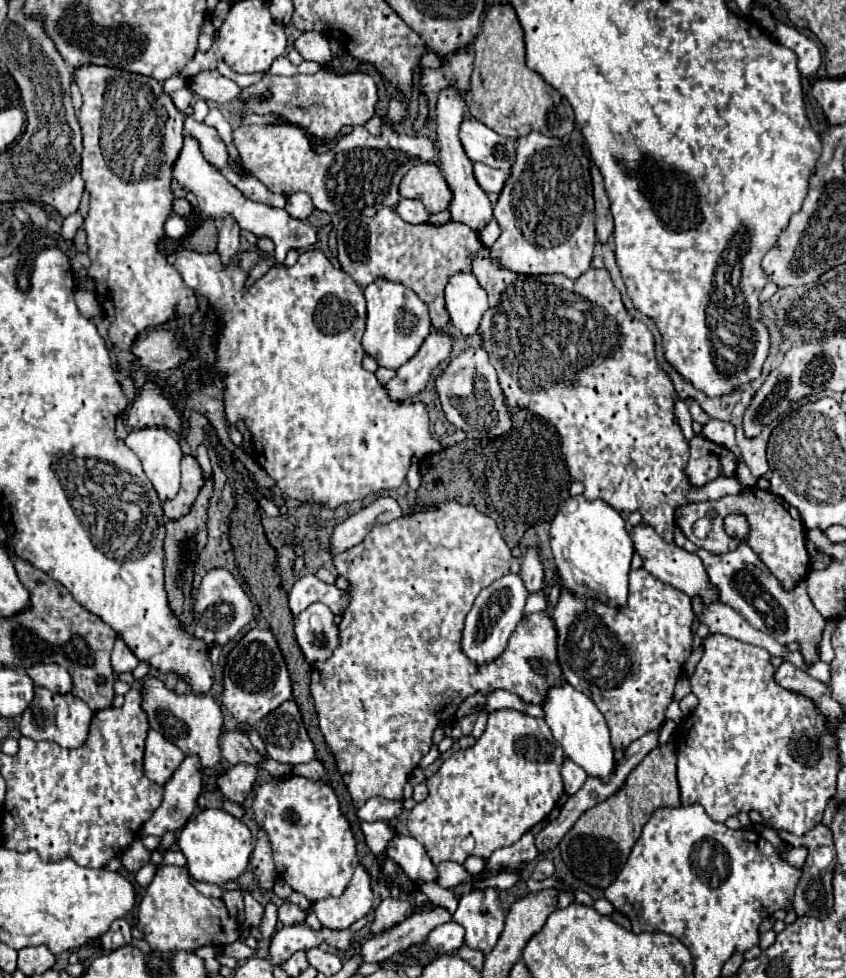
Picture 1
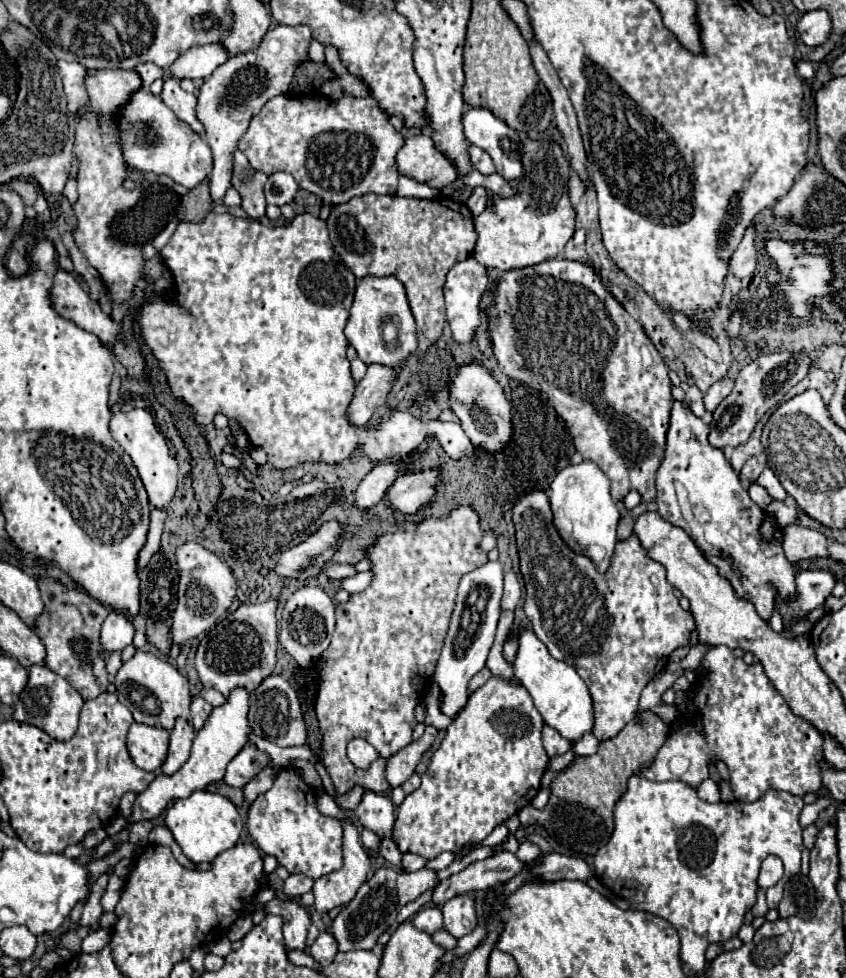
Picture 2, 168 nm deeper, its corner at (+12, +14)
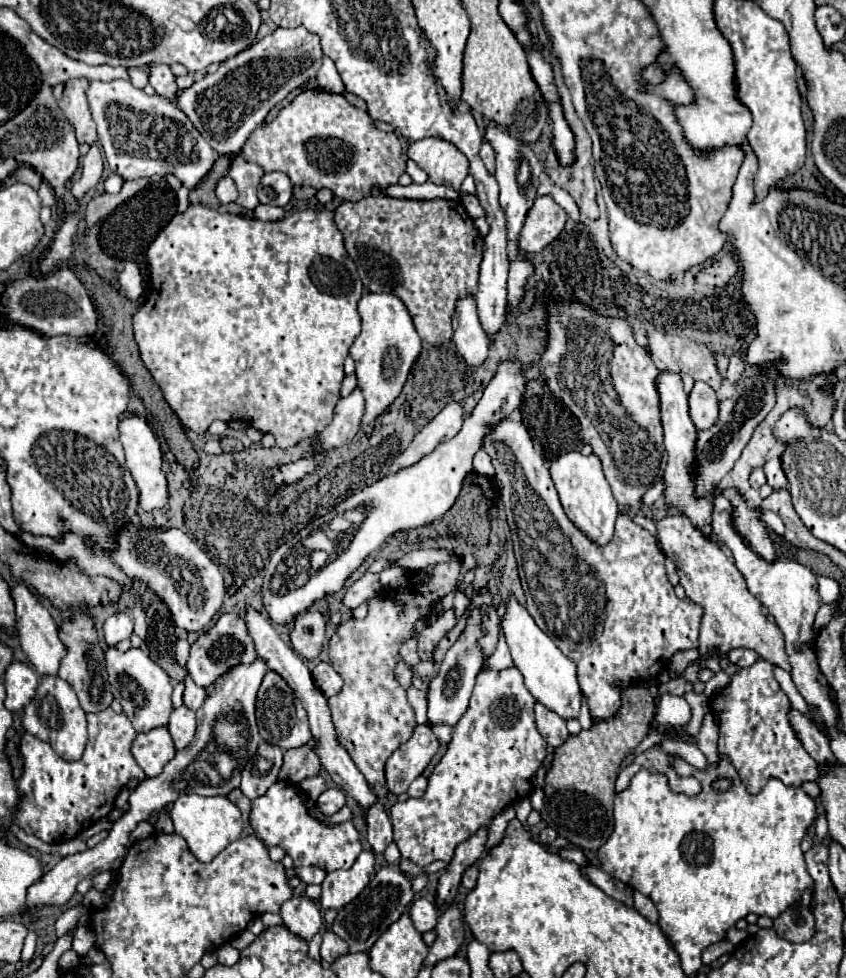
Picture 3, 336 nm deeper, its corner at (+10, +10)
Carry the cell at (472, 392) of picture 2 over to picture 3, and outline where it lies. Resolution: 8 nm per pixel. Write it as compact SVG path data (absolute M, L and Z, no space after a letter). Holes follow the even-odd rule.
M502 418L492 424L490 432L482 438L482 448L492 458L496 480L502 484L502 504L514 540L520 582L526 592L526 610L538 628L576 664L578 682L588 698L592 720L606 722L620 712L622 690L636 680L648 680L650 666L668 666L674 652L698 646L702 608L688 598L676 598L674 586L666 576L666 556L660 552L656 538L648 530L636 526L626 514L618 516L614 540L606 548L590 542L570 524L550 472L544 466L544 458L534 450L532 438L522 422Z

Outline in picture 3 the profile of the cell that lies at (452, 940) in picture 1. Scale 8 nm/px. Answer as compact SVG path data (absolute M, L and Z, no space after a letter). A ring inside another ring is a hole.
M420 898L410 906L410 918L414 922L414 928L424 934L424 932L434 930L436 922L438 922L438 910L434 908L432 902Z

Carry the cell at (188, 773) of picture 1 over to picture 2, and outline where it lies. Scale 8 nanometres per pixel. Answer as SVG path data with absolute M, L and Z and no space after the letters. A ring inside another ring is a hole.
M176 720L174 728L170 732L168 758L166 758L164 766L160 768L160 772L174 774L184 764L184 760L188 760L194 736L196 736L196 730L192 728L192 724L188 720Z

